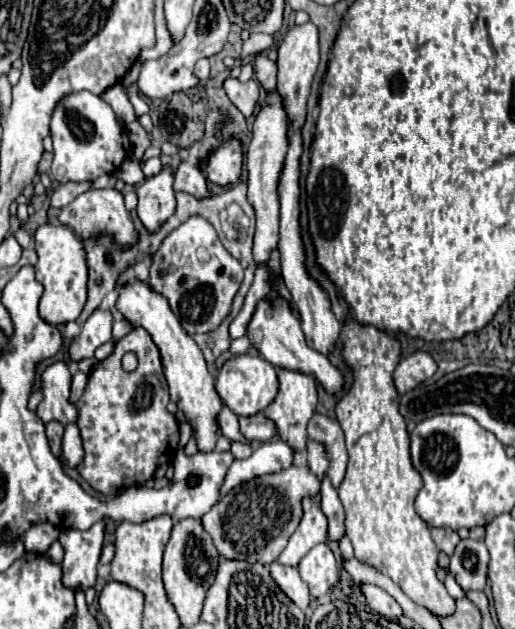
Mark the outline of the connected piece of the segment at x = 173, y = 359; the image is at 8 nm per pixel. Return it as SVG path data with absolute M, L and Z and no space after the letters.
M118 282L120 284L120 296L116 302L118 312L124 314L124 318L132 326L142 326L150 332L152 340L160 348L164 374L170 386L170 398L176 402L178 410L184 412L188 424L194 428L194 436L198 442L200 452L212 452L216 448L220 426L216 426L216 414L222 410L222 402L214 390L214 376L208 372L202 350L198 344L184 332L180 326L180 320L172 314L168 300L160 294L156 294L146 282Z

